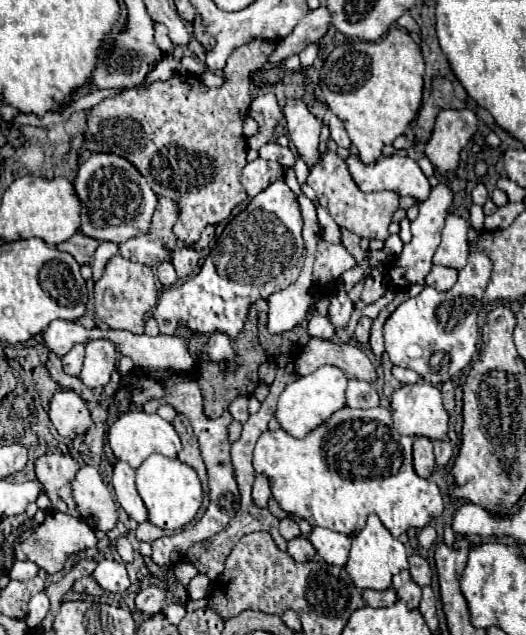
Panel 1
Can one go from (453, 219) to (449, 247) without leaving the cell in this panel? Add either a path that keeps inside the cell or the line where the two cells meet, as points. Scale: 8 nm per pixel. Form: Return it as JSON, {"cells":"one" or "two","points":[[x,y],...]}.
{"cells":"one","points":[[456,233]]}

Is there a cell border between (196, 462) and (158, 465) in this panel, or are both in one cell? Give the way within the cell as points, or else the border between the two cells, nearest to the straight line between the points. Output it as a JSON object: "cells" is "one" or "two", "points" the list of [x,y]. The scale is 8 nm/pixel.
{"cells":"two","points":[[177,457],[196,470],[202,483],[204,498],[193,521]]}

